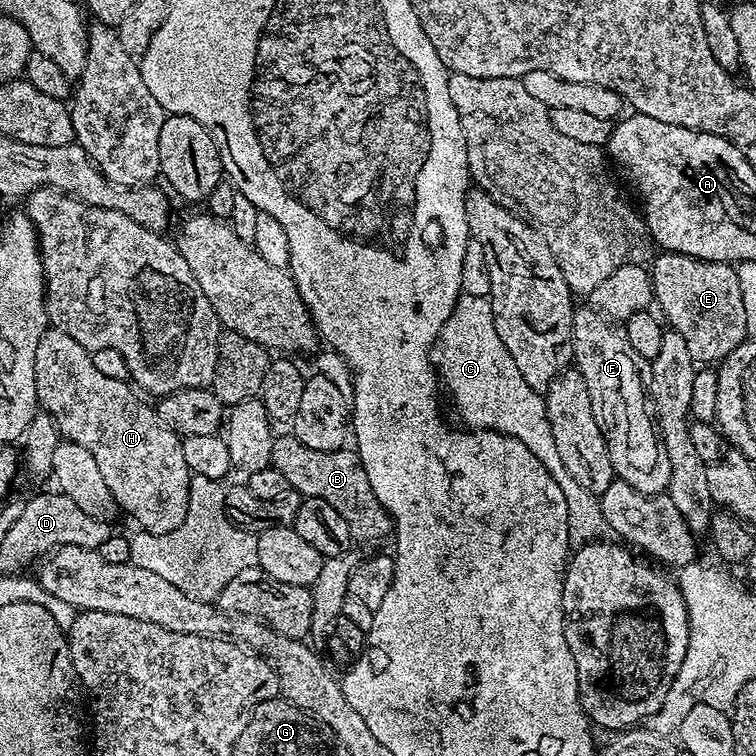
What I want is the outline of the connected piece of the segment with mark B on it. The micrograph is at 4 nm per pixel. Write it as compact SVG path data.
M291 434L277 435L272 442L271 467L277 468L286 477L291 491L300 493L304 498L322 498L322 502L334 506L334 510L338 510L338 514L342 514L342 518L346 518L346 526L350 526L353 541L384 540L387 536L389 539L393 535L392 515L384 509L382 502L374 494L370 478L366 478L366 470L362 466L360 455L351 447L345 446L333 452L330 450L310 450L310 446L298 442L296 436Z

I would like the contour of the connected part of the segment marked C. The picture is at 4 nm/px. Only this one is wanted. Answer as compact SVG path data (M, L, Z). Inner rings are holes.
M461 294L456 299L450 318L446 318L446 326L442 326L438 349L438 376L443 387L452 391L452 400L472 430L485 432L501 432L507 436L518 438L546 470L562 486L562 494L566 494L566 514L568 515L568 539L573 545L591 544L603 532L609 531L606 518L602 514L597 493L586 490L574 478L570 478L570 470L562 462L558 454L558 445L554 443L554 430L550 426L548 405L541 393L535 392L522 378L521 371L510 358L510 350L506 350L506 342L498 338L498 330L494 330L494 310L491 299L487 296Z

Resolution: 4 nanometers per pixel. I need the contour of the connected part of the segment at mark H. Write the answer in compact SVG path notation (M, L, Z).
M51 326L44 331L38 342L34 378L39 407L52 416L59 435L67 443L90 450L94 462L98 462L98 470L106 486L110 486L110 494L119 507L123 511L125 508L145 532L166 534L182 526L182 518L186 518L188 509L188 491L192 476L186 466L186 458L182 455L181 437L162 426L155 407L142 398L141 393L128 380L106 378L106 374L94 367L89 349L74 342L70 334L62 334L62 330Z

